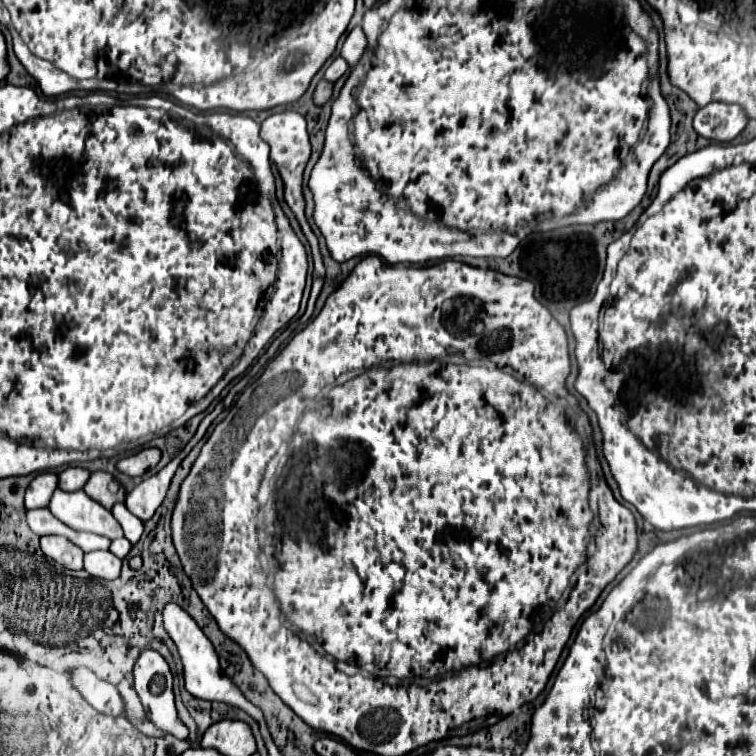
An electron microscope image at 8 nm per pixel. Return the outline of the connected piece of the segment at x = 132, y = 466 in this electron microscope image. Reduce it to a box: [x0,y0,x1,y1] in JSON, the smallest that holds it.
[117,447,161,477]

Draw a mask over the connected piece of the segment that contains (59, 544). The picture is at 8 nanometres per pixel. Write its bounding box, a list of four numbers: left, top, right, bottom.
[41,535,83,571]

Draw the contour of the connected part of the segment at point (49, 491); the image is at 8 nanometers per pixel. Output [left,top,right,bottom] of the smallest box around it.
[25,473,57,509]

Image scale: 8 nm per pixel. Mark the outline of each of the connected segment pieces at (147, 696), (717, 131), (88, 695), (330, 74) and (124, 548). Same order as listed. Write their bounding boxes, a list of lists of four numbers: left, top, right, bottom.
[[135,649,189,739],[693,103,747,143],[71,667,123,715],[327,57,347,81],[109,537,131,559]]

